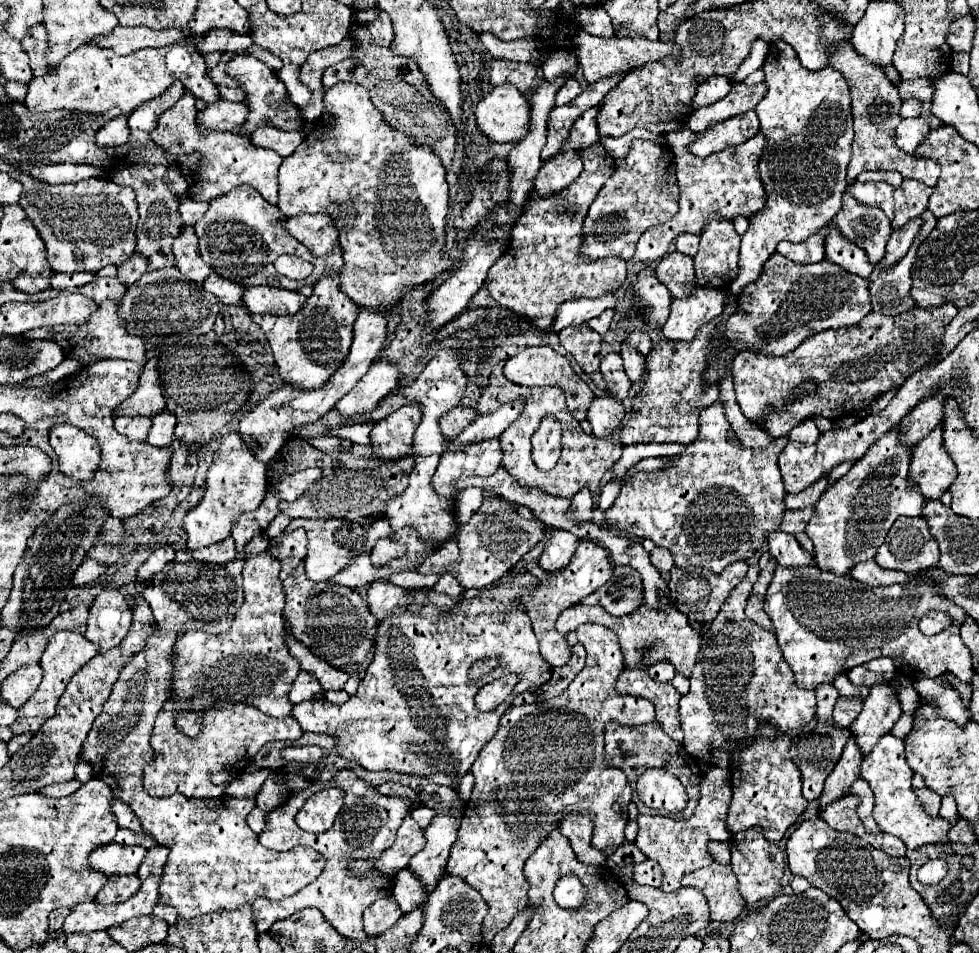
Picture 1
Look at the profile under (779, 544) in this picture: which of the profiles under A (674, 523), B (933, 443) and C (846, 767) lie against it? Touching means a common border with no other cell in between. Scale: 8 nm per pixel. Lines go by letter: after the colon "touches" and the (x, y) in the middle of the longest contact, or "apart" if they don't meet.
A: touches (769, 531)
B: apart
C: apart

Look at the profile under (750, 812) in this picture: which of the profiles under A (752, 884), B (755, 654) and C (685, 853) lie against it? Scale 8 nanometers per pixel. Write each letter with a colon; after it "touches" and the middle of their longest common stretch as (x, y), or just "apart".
A: touches (762, 829)
B: touches (754, 734)
C: touches (730, 801)

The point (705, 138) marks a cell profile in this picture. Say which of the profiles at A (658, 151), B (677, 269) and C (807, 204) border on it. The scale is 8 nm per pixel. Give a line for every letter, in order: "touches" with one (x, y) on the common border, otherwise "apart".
A: apart
B: apart
C: touches (758, 119)

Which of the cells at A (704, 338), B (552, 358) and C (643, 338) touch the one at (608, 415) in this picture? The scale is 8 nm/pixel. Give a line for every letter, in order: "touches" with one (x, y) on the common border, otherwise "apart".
A: touches (620, 424)
B: touches (589, 407)
C: apart

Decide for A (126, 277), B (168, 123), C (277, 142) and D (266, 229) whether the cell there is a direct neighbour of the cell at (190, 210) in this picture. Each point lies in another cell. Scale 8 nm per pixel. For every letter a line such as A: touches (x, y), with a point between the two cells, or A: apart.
A: touches (179, 213)
B: touches (198, 200)
C: apart
D: touches (203, 215)

